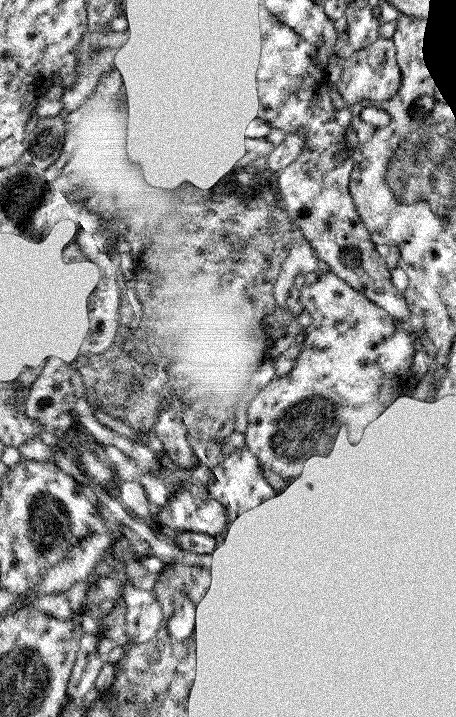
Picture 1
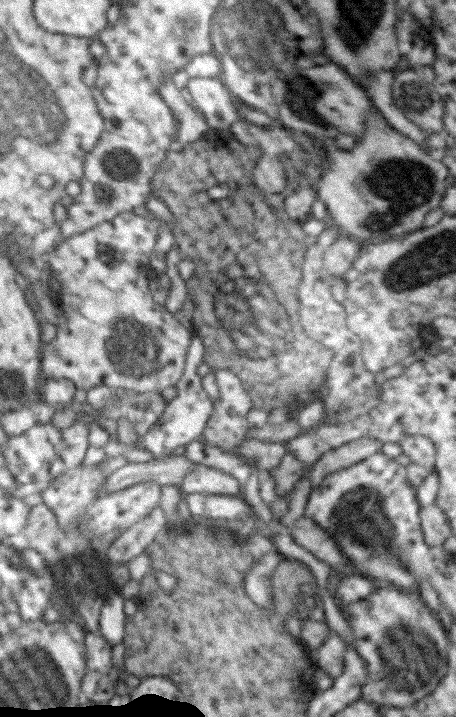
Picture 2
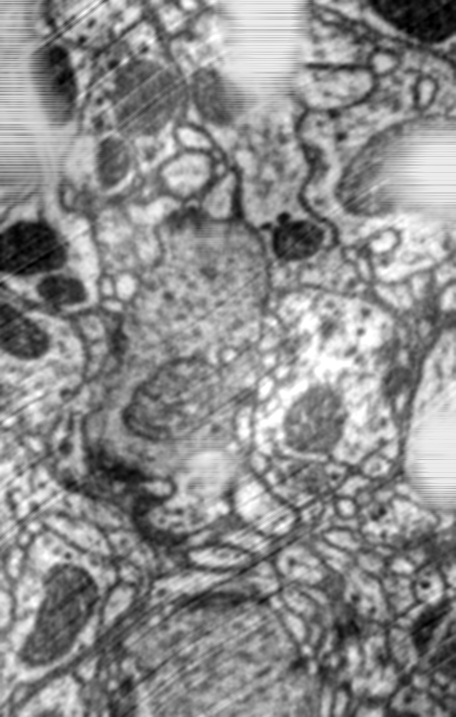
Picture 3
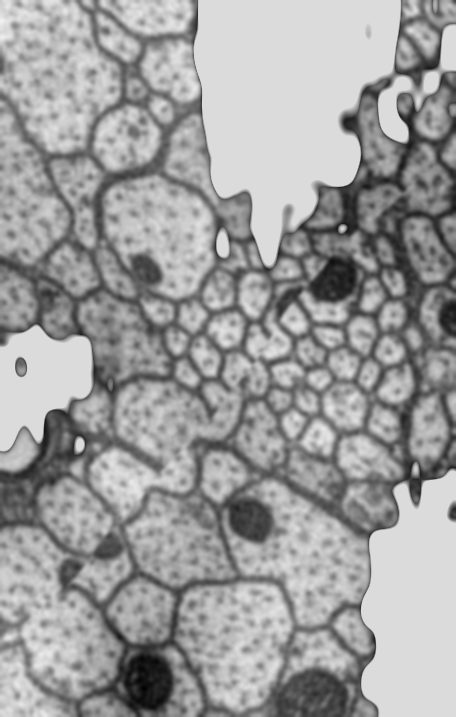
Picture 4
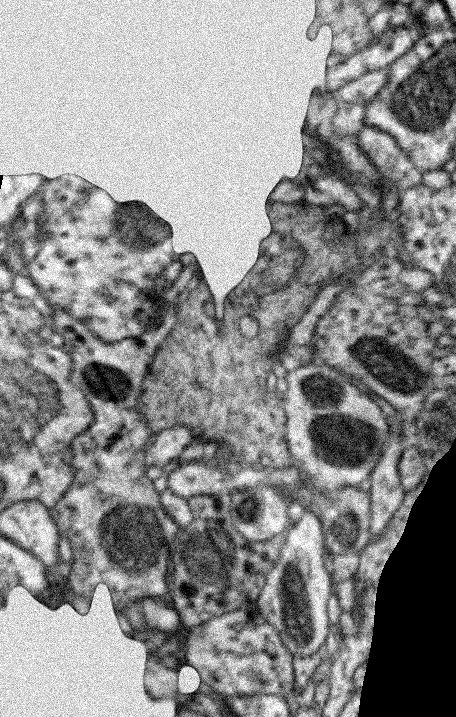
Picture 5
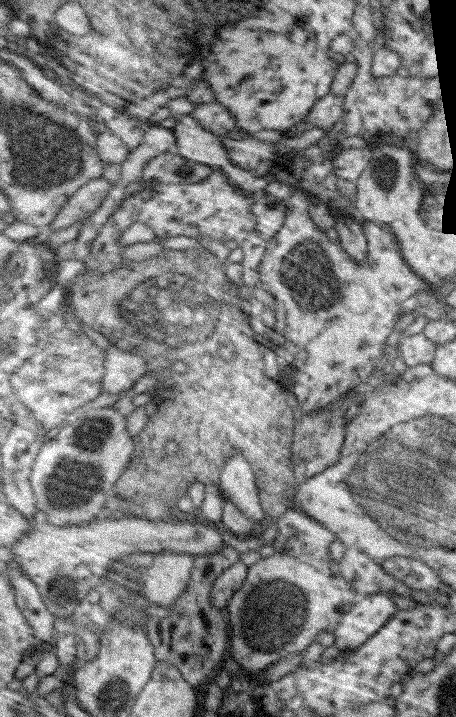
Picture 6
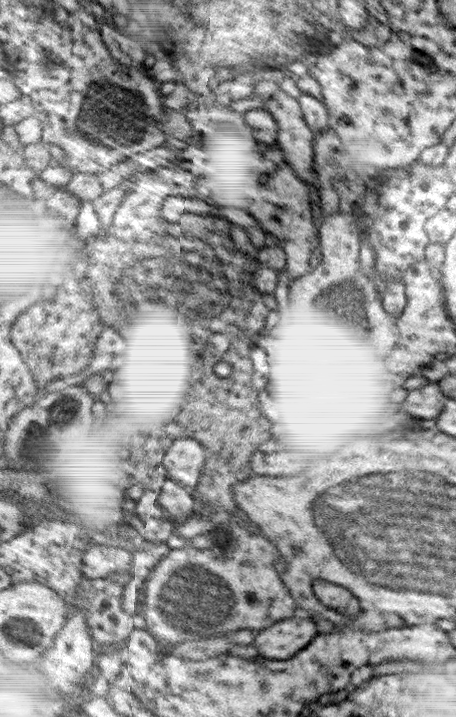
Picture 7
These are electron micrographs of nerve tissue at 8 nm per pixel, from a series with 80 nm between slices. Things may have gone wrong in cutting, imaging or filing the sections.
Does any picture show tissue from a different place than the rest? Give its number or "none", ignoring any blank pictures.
4

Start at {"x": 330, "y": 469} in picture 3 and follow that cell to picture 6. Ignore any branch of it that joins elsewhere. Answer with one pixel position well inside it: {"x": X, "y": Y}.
{"x": 270, "y": 210}

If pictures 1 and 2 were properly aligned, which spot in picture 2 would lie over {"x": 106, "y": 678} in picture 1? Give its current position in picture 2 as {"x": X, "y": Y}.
{"x": 305, "y": 660}

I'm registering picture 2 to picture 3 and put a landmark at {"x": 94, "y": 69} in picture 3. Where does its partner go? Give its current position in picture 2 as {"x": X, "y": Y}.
{"x": 306, "y": 6}

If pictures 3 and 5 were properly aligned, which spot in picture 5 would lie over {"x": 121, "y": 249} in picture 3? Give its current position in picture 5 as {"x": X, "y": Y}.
{"x": 265, "y": 425}

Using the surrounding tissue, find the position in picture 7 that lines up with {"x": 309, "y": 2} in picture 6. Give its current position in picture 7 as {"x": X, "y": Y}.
{"x": 436, "y": 44}

